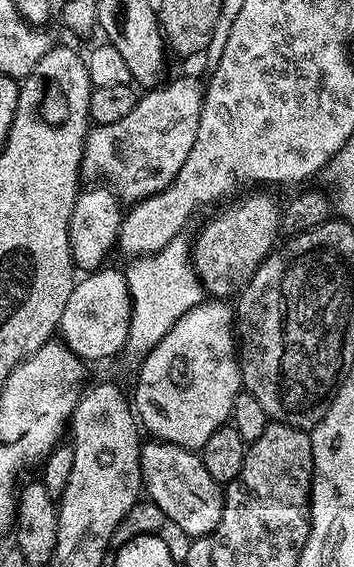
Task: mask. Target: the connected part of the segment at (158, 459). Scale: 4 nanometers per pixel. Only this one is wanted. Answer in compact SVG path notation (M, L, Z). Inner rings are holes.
M149 440L140 451L140 480L147 500L174 519L190 538L207 537L216 532L222 519L224 489L202 463L199 452L171 445L168 441Z

